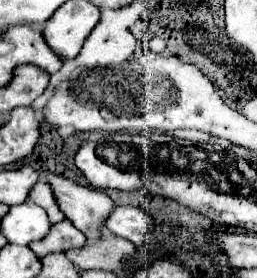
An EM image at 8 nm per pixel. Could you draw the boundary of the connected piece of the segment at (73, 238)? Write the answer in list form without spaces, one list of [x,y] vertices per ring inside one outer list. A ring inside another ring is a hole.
[[[68,219],[56,223],[50,227],[48,235],[32,241],[28,247],[36,253],[36,257],[44,257],[46,253],[54,253],[54,251],[66,251],[72,247],[80,247],[86,245],[86,237],[82,231],[78,231]]]

